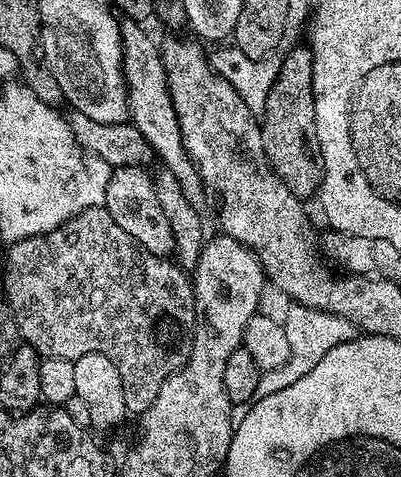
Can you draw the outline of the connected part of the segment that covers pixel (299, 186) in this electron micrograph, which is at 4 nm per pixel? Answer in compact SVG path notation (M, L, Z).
M307 46L294 48L285 57L280 71L278 67L272 88L268 90L259 124L264 152L274 173L297 199L308 201L319 187L321 190L324 183L324 158L320 152L314 117L312 53Z

